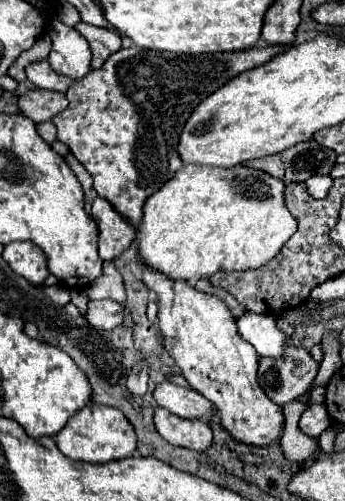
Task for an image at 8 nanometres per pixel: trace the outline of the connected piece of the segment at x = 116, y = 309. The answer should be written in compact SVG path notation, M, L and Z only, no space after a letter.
M89 301L87 319L95 329L115 329L125 321L125 307L117 301Z

